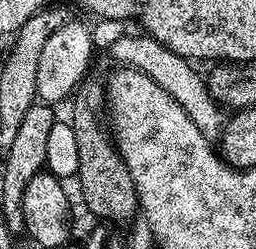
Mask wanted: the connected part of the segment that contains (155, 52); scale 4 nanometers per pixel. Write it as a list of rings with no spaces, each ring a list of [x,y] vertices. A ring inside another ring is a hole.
[[[147,34],[140,36],[122,36],[116,39],[110,46],[110,56],[116,60],[117,65],[133,67],[152,78],[156,84],[164,88],[189,115],[194,126],[201,131],[207,140],[219,141],[226,123],[225,111],[219,106],[211,94],[207,81],[200,76],[191,61],[184,56],[174,54],[168,47],[162,46],[156,39]],[[224,111],[224,113],[222,112]]]

